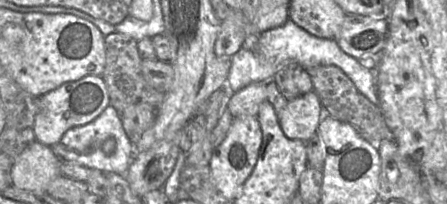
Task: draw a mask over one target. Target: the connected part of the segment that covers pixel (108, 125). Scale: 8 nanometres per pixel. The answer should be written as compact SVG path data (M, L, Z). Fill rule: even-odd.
M111 106L104 109L93 121L67 130L59 142L49 147L61 161L71 161L89 169L99 170L104 174L112 172L125 175L134 157L134 143L126 135L118 112ZM108 139L115 140L115 149L112 154L106 154L103 149Z

